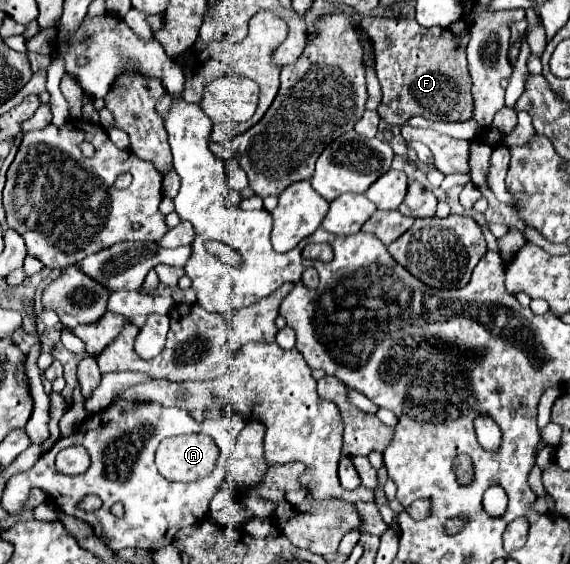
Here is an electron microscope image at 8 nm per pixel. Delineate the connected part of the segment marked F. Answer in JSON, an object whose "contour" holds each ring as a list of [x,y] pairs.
{"contour":[[[362,17],[360,27],[368,33],[374,45],[376,59],[376,77],[382,85],[382,105],[378,107],[380,117],[390,125],[404,125],[410,117],[422,115],[426,119],[446,117],[448,121],[464,121],[474,113],[472,101],[472,79],[468,71],[468,63],[464,47],[458,47],[458,41],[448,29],[430,27],[422,29],[414,19],[380,19],[380,17]]]}

